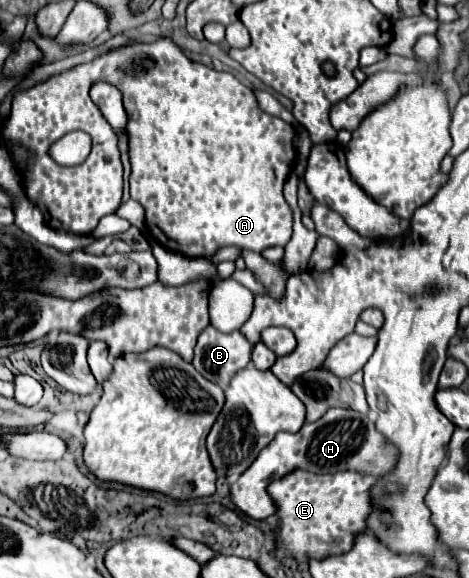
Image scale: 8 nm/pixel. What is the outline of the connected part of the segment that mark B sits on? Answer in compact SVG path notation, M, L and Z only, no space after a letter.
M206 326L198 336L192 364L202 376L226 388L230 378L248 366L250 352L252 344L240 330L224 334L214 326Z

